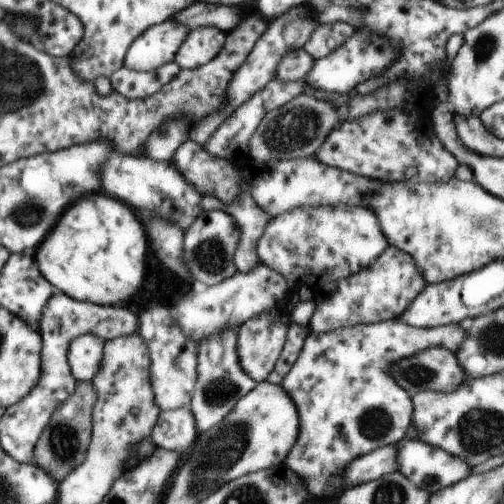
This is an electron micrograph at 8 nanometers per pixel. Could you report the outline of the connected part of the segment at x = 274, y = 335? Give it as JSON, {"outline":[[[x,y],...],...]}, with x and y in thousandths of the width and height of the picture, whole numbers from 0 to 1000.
{"outline":[[[548,607],[532,619],[500,627],[472,653],[472,710],[480,734],[510,760],[524,758],[532,742],[544,734],[548,716],[567,679],[573,643],[577,641],[575,615],[565,607]]]}

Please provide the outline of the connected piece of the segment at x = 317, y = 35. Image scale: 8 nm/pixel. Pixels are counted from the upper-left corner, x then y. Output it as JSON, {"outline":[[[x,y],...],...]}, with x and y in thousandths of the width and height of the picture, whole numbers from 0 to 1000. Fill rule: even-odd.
{"outline":[[[690,44],[639,48],[619,63],[601,97],[623,117],[643,115],[655,103],[663,103],[671,91],[679,91],[704,60],[704,52]]]}

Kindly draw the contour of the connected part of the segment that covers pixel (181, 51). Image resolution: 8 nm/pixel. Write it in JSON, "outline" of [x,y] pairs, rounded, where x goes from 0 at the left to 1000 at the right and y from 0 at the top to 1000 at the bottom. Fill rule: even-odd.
{"outline":[[[429,54],[379,58],[349,105],[345,123],[359,137],[387,137],[413,127],[444,91],[450,65]]]}

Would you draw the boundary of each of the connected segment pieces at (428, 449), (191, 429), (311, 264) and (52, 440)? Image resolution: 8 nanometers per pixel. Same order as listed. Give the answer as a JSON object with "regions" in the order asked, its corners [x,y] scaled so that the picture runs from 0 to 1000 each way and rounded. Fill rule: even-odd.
{"regions":[[[[798,869],[786,879],[786,921],[790,921],[788,937],[817,952],[829,968],[841,968],[853,978],[869,976],[933,944],[933,925],[917,909],[905,909],[845,877],[810,869]]],[[[351,810],[317,819],[296,869],[317,889],[371,901],[393,863],[381,815],[375,810]]],[[[671,405],[671,409],[591,411],[546,429],[532,440],[520,472],[504,492],[516,524],[556,540],[583,569],[629,560],[655,571],[671,556],[730,532],[770,488],[774,480],[758,464],[754,440],[738,417],[716,409]]],[[[153,758],[151,774],[107,815],[95,845],[67,885],[69,919],[113,958],[121,958],[139,940],[139,933],[159,925],[171,909],[171,893],[181,877],[183,810],[188,798],[190,776],[183,760]]]]}

